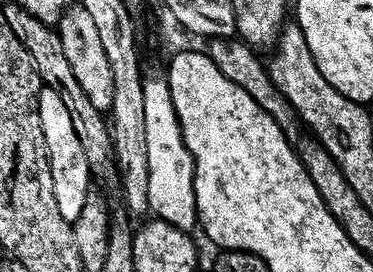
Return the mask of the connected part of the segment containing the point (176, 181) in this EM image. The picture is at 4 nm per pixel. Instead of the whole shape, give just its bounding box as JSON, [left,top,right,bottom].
[143,78,197,232]

